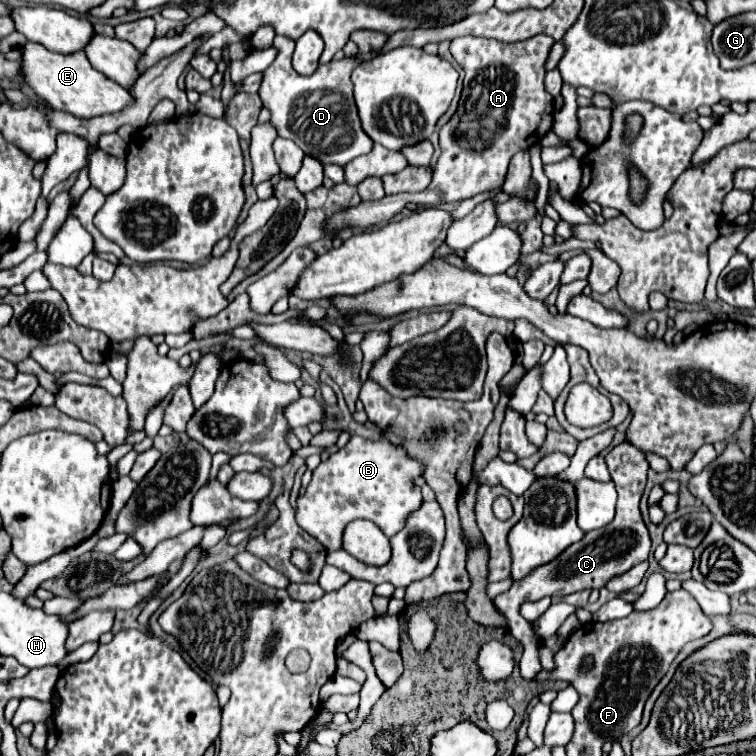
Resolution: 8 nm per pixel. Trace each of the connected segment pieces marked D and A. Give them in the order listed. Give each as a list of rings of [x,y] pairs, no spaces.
[[[276,36],[274,46],[278,48],[278,56],[274,64],[264,70],[260,98],[272,114],[270,122],[278,130],[278,136],[294,140],[306,154],[322,164],[344,166],[350,160],[368,154],[374,142],[368,140],[360,128],[350,82],[350,72],[360,64],[360,58],[344,56],[342,60],[332,60],[330,64],[320,66],[316,76],[302,76],[292,68],[295,41],[288,36]]]
[[[544,34],[512,44],[478,36],[454,38],[450,52],[466,72],[462,92],[464,104],[458,104],[454,116],[440,128],[438,142],[442,154],[434,166],[432,184],[418,194],[392,194],[376,202],[362,202],[356,208],[332,216],[326,228],[370,226],[374,222],[390,220],[408,202],[440,206],[460,202],[500,186],[504,182],[510,158],[518,150],[540,142],[552,128],[554,100],[544,90],[544,60],[552,44],[554,40]]]

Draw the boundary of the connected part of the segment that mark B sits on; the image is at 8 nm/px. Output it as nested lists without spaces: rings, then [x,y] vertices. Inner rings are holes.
[[[352,436],[344,448],[330,454],[330,458],[312,472],[306,494],[298,498],[296,520],[312,537],[320,540],[328,552],[340,548],[346,524],[356,518],[366,518],[380,526],[386,536],[392,536],[404,526],[406,514],[418,510],[422,504],[420,488],[412,484],[412,478],[420,476],[420,472],[422,464],[410,460],[400,446]]]

